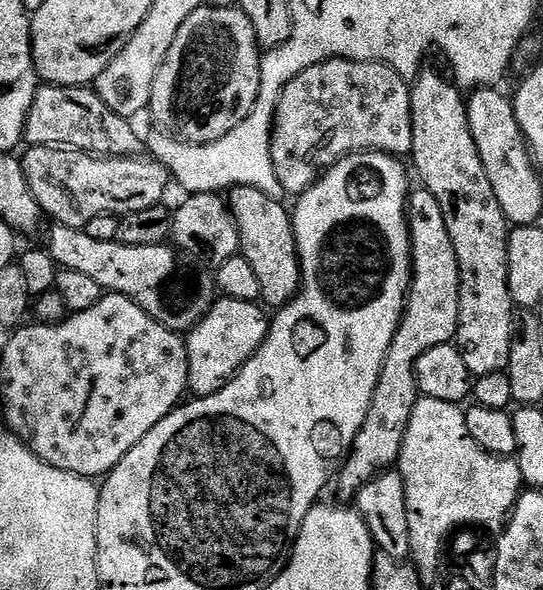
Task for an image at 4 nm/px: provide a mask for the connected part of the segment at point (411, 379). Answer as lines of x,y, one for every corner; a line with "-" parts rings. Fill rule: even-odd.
423,187
410,192
407,202
409,219
409,238
413,252
413,281
409,284
409,295
405,299
405,311
395,331
395,339
391,339
391,347
387,351
387,359
383,359
383,367
379,371
379,383
375,383
375,395
371,395
371,407
367,411
367,419
363,419
363,427
359,427
359,435
355,435
353,447
349,450
339,472
335,477
337,493
341,497
356,498
357,492
379,473
392,470
400,462
403,439
407,435
407,423
411,423
411,411
415,411
417,392
417,376
415,367
419,363
419,355
427,355
431,347
448,345
457,336
459,323
459,259
455,259
455,243
451,243
451,235
447,235
447,222
443,220
443,207
439,207
439,199
431,195

